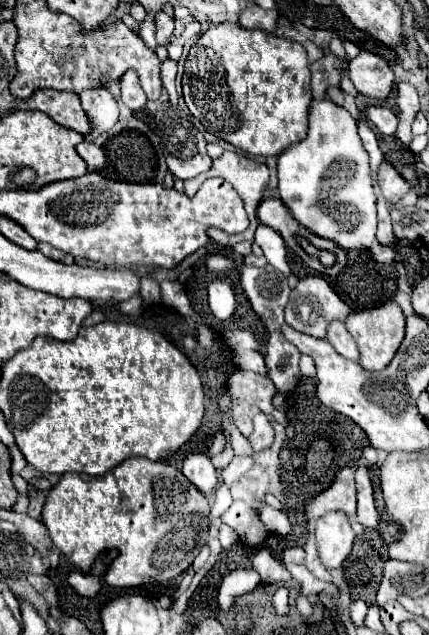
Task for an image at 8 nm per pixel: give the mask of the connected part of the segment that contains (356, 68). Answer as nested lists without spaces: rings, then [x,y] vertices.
[[[362,51],[348,65],[350,79],[358,93],[372,99],[386,99],[394,85],[394,73],[390,65],[370,51]]]

